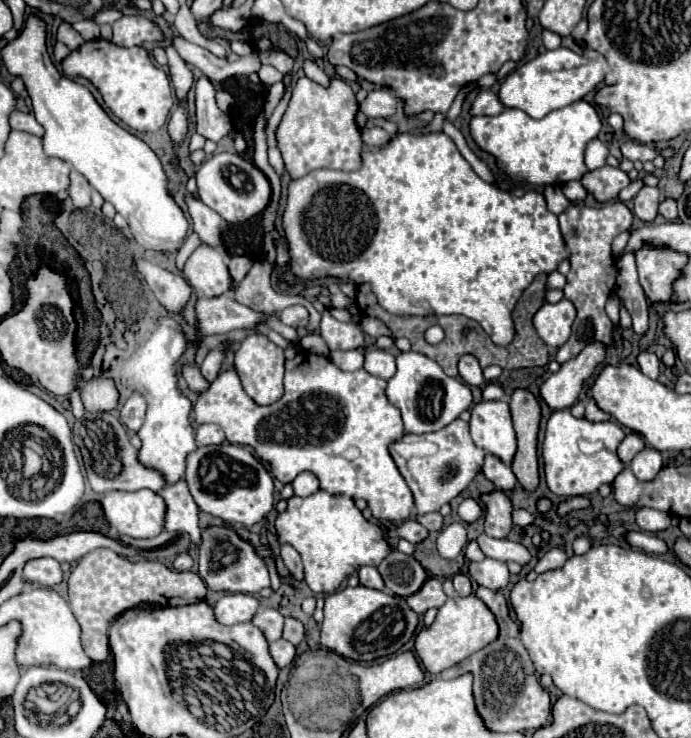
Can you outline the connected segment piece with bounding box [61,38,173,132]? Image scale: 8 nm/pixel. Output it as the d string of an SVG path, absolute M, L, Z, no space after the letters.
M91 40L73 50L63 62L63 74L69 78L87 78L103 96L109 110L137 132L157 132L169 118L173 94L167 74L155 66L149 52L141 46L121 48L109 40Z

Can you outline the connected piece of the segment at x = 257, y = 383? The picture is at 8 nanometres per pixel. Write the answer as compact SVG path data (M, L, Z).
M251 332L239 346L239 350L235 352L235 368L239 372L241 384L245 388L245 392L257 402L257 404L271 404L275 400L281 398L283 392L283 350L273 344L265 334L261 332Z

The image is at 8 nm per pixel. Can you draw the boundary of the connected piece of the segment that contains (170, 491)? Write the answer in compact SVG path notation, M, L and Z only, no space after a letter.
M179 480L163 488L161 496L167 504L165 514L165 530L171 532L187 532L195 544L201 542L201 526L199 526L199 508L193 502L187 482Z

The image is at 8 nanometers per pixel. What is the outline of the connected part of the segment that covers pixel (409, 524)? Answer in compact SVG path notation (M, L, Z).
M405 520L401 526L397 526L397 536L405 538L411 544L419 544L421 540L427 538L427 530L417 522L417 520Z

